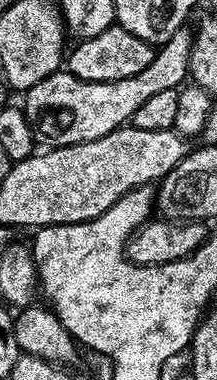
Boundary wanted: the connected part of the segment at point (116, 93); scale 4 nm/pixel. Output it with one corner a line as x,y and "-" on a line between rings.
188,27
174,31
174,35
170,35
170,39
166,39
166,43
156,49
156,54
154,59
150,59
150,64
143,71
138,71
138,75
130,75
130,79
83,81
67,71
51,73
46,79
42,79
42,83
38,83
33,89
23,94
22,108
30,127
37,138
44,140
45,137
48,140
47,144
55,147
102,139
110,135
110,131
127,126
131,122
134,111
138,111
142,103
148,102
152,96
159,95
161,91
179,90
189,80
188,68
193,36
193,30

